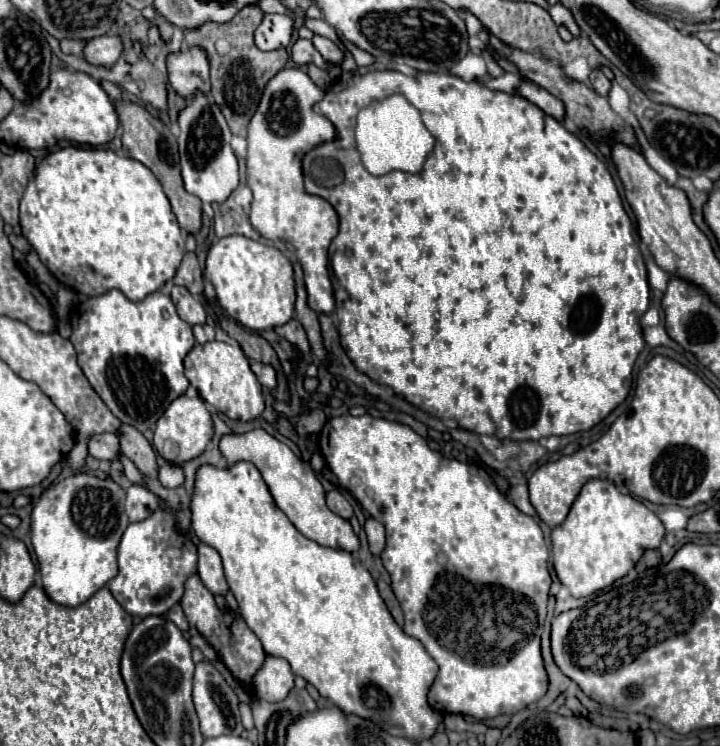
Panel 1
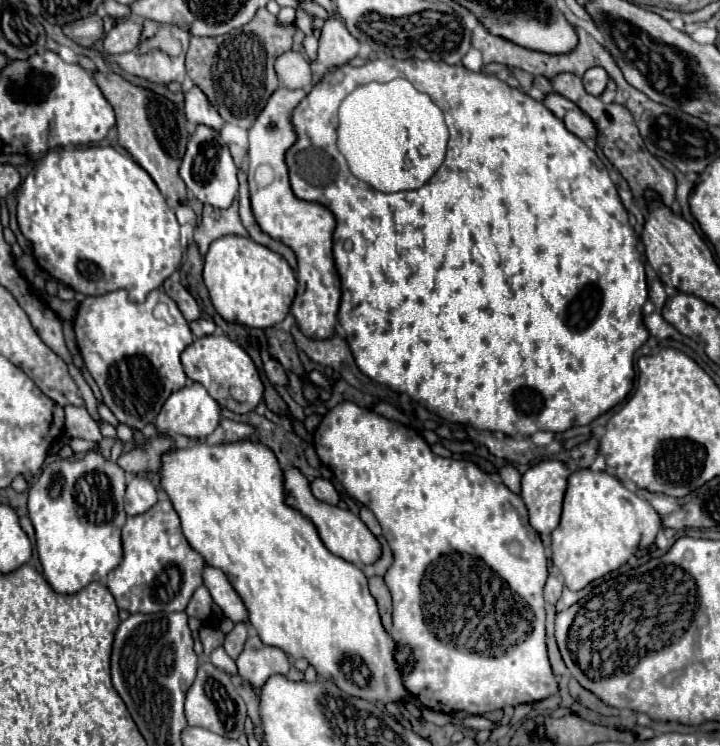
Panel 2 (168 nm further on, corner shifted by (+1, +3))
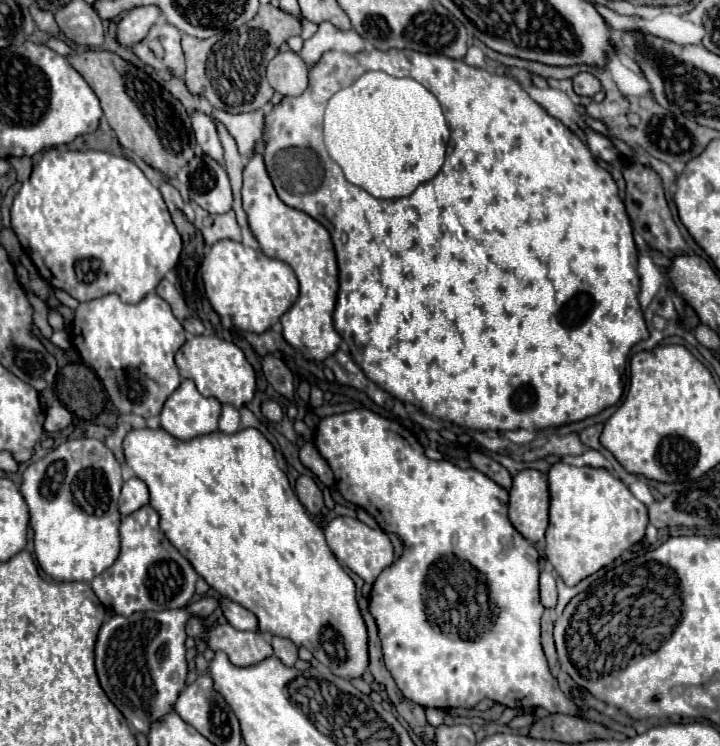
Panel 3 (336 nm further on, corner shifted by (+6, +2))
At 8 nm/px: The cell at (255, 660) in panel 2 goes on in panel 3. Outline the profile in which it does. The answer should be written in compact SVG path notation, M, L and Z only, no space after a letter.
M192 617L188 620L186 624L186 634L188 637L208 642L212 650L224 650L234 666L240 666L240 668L254 666L254 664L258 664L258 662L262 662L262 660L266 660L266 658L270 658L274 654L270 640L266 636L262 636L260 632L236 630L230 624L217 624L217 626L214 625L207 629L203 626L202 620L203 618L201 617Z

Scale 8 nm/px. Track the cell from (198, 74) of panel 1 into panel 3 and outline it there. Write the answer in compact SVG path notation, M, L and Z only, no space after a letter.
M196 110L196 112L190 114L190 120L192 120L192 128L194 128L196 142L200 144L200 148L208 156L212 156L212 158L216 158L220 162L224 150L222 150L222 142L218 138L218 130L216 130L216 124L214 124L212 116Z

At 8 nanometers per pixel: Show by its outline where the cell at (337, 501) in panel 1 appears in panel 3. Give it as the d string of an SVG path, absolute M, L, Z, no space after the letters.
M300 476L296 480L296 494L302 502L302 506L310 512L310 514L318 514L324 506L324 496L318 488L318 484L310 478L310 476Z

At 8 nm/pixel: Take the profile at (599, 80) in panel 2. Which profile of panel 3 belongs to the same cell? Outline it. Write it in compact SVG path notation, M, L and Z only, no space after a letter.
M590 72L576 74L572 78L572 82L574 82L574 92L578 96L590 96L592 98L600 90L600 80L594 74L590 74Z

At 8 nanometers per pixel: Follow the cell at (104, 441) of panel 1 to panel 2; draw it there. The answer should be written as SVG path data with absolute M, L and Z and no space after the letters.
M65 405L65 431L69 437L85 439L85 441L101 441L103 435L97 427L97 423L89 417L85 407L75 407L75 405Z

